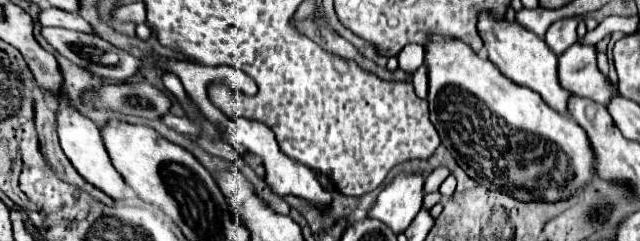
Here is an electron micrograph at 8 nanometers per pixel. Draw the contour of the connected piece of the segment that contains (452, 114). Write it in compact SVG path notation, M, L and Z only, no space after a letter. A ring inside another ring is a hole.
M431 35L429 37L429 43L425 43L425 63L427 63L427 69L429 69L429 117L435 119L435 129L439 131L439 137L441 137L441 143L451 151L451 155L455 157L455 161L459 163L459 167L471 177L475 179L479 185L491 189L491 191L501 191L501 193L507 193L519 201L547 201L547 203L555 203L559 199L567 199L567 193L575 191L577 187L581 189L583 185L587 185L593 177L593 161L595 161L595 153L589 145L589 139L585 135L585 131L573 123L571 117L567 115L561 115L557 111L553 111L543 99L539 93L527 89L527 87L521 87L517 83L513 83L511 79L507 79L505 75L501 75L501 71L489 61L489 59L483 59L479 57L469 45L465 45L463 41L457 41L453 37L445 37L445 35Z

